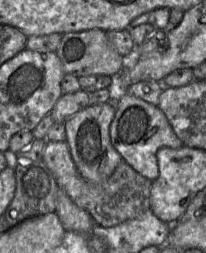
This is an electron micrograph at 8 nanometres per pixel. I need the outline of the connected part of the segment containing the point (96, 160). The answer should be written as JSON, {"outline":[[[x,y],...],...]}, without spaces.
{"outline":[[[110,102],[89,105],[64,122],[66,143],[81,176],[87,181],[101,183],[113,174],[123,160],[110,140],[110,125],[116,108]]]}

